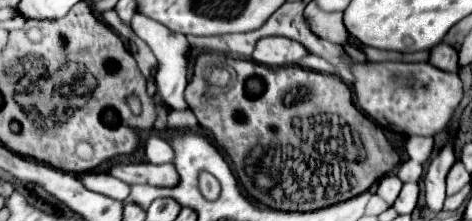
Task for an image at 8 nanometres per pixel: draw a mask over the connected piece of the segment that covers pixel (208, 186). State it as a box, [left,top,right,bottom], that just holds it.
[199,172,219,200]

